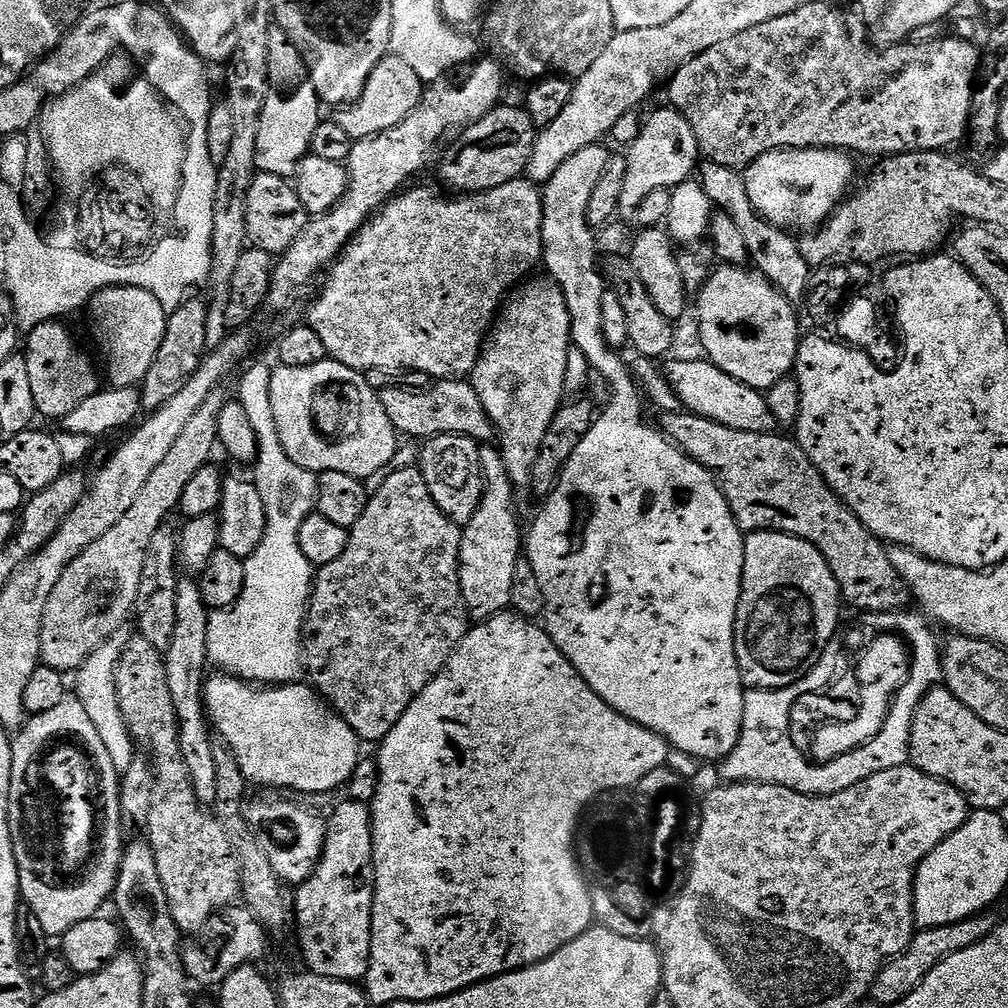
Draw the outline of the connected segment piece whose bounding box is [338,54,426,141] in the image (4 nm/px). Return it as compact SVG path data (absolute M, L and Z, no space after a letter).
M387 55L370 74L366 82L366 90L352 103L339 113L340 125L350 134L353 141L364 140L367 136L377 136L394 126L398 126L418 106L418 102L424 96L426 85L423 80L414 74L406 62L402 62L400 56Z

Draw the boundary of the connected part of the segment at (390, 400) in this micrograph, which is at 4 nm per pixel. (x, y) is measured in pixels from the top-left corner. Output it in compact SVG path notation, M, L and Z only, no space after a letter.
M437 379L429 383L425 392L407 392L402 386L382 389L378 392L379 411L390 418L397 433L404 436L468 436L477 442L488 442L494 436L492 420L486 414L474 386L467 379Z

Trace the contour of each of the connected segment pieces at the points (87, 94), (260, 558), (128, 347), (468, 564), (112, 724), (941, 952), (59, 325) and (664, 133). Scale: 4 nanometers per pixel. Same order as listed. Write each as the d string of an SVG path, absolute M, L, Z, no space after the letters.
M117 54L66 94L53 96L38 117L41 137L49 152L52 170L57 181L80 184L91 181L101 170L119 166L128 168L142 182L152 200L153 209L171 213L180 193L186 132L177 113L166 103L150 81L138 78L138 68L125 55Z
M287 467L257 470L254 483L258 494L262 494L266 510L266 534L258 550L254 550L254 554L244 560L246 586L242 590L242 598L238 598L232 608L213 611L208 618L209 661L215 667L217 664L221 673L261 686L279 686L301 679L304 614L308 611L314 579L312 563L298 546L298 530L314 510L317 473L309 472L306 468Z
M103 288L90 301L92 308L92 324L96 327L96 336L100 339L100 348L108 352L108 376L111 387L136 386L143 381L150 370L158 350L162 346L162 338L166 338L166 326L169 313L150 294L150 290L141 288Z
M481 447L480 472L484 475L484 493L474 518L463 525L460 537L460 589L469 617L487 622L511 605L510 586L514 586L514 570L522 559L522 528L520 532L520 520L516 517L518 492L506 474L499 447Z
M116 634L107 643L94 650L84 664L75 673L76 692L75 699L82 702L82 707L86 710L90 722L98 730L102 743L106 746L106 751L114 762L114 766L121 774L130 770L130 766L138 759L138 748L134 743L132 735L128 732L126 722L122 718L122 710L118 706L118 690L116 689L116 667L120 661L120 654L124 650L125 637Z
M985 910L980 915L972 917L971 920L917 931L908 949L900 956L892 957L876 975L876 982L870 993L871 999L874 998L878 1003L888 1004L888 1006L902 1002L902 998L906 998L906 994L913 992L922 982L922 978L926 978L926 974L930 974L934 966L938 966L938 962L950 958L950 954L960 952L966 946L974 946L982 942L982 938L989 936L998 923L998 916L994 913L995 911Z
M60 320L42 322L34 331L27 333L26 347L22 354L26 358L26 370L30 377L30 390L34 393L34 406L41 417L63 421L64 416L85 402L102 388L100 376L88 356L80 356L76 340Z
M671 106L660 108L648 121L644 124L644 129L637 134L632 140L632 145L628 148L628 156L624 160L625 164L625 186L624 193L621 194L619 211L628 214L635 213L637 206L642 202L642 198L646 198L654 190L662 190L677 188L680 184L689 183L688 176L697 171L698 161L701 159L700 147L694 138L694 130L690 126L690 122L686 122L686 118L681 112L676 111Z

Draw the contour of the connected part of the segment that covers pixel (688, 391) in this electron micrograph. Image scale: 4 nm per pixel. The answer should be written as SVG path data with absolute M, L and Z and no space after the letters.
M699 359L676 360L672 365L667 365L668 381L681 405L696 416L713 420L722 426L730 426L730 430L765 431L766 409L763 395L757 389L738 382L738 378L730 378L730 374L717 368L711 360Z

